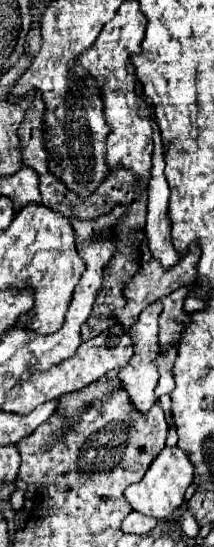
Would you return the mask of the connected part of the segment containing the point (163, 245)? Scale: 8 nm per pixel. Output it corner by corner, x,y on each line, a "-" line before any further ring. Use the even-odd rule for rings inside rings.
164,161
152,163
150,181
148,181
146,237
150,243
152,255
162,261
164,269
170,269
180,261
180,253
172,247
172,241
170,241
172,227
168,219
168,197
170,197
170,187
164,177

